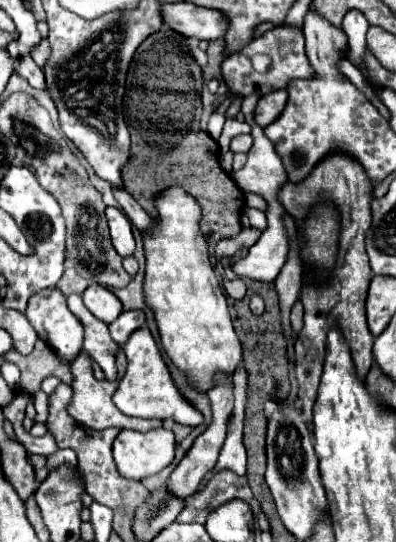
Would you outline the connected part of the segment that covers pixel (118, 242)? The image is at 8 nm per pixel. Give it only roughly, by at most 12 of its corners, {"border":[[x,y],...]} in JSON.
{"border":[[106,208],[116,252],[134,254],[132,226],[120,208]]}

